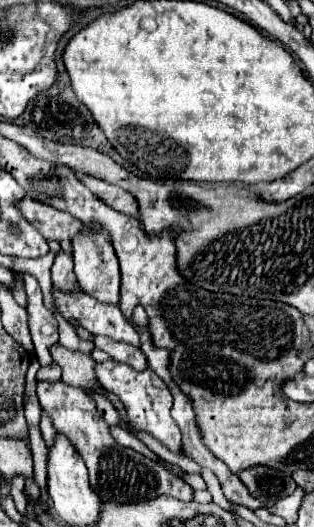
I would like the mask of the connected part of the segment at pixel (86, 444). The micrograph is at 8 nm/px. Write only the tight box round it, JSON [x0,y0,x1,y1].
[37,380,193,502]

